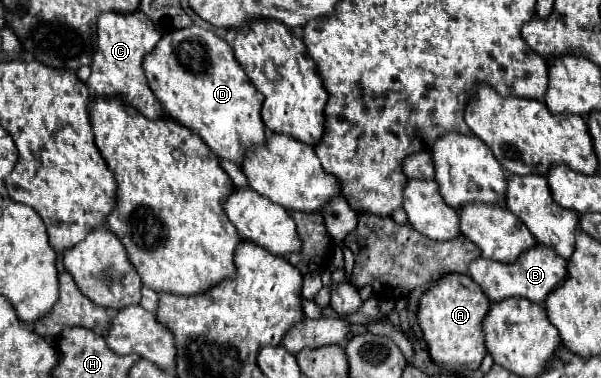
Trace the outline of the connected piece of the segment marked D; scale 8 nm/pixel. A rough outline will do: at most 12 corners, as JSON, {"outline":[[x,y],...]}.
{"outline":[[197,25],[143,57],[163,109],[217,157],[265,143],[263,95]]}

